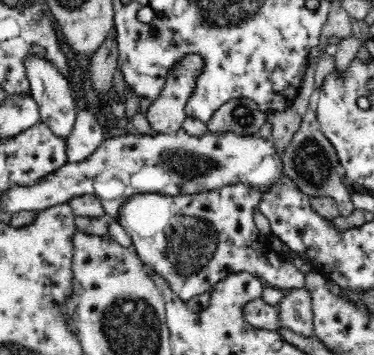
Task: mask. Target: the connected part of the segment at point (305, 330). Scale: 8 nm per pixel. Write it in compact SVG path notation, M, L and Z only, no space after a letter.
M304 287L287 290L286 298L280 303L280 314L284 327L303 337L313 337L311 296Z

